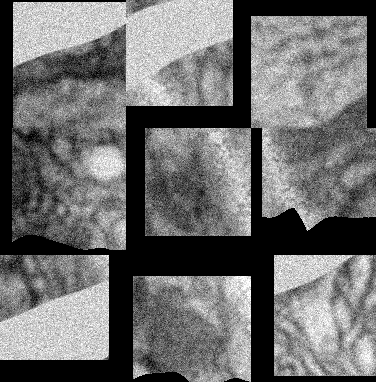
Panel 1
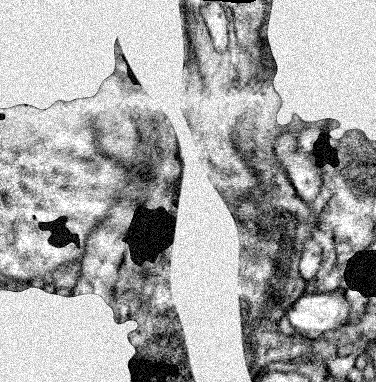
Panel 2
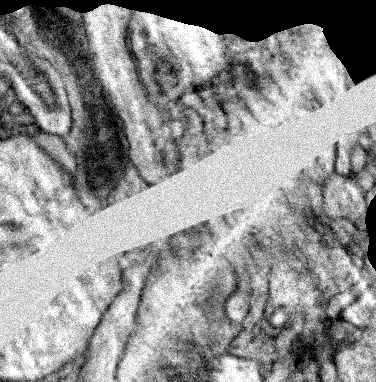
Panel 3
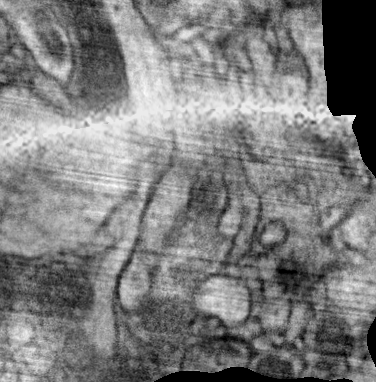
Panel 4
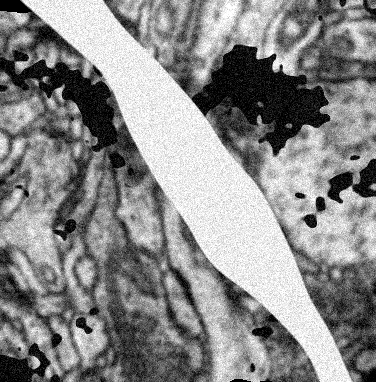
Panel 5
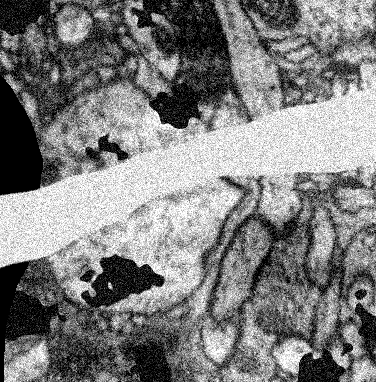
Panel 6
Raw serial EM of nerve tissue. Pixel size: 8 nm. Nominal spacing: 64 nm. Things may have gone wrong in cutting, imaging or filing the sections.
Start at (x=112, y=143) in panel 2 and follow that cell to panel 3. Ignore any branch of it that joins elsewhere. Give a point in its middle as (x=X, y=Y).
(x=55, y=145)

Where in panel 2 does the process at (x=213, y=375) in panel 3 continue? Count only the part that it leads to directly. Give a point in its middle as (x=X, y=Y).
(x=327, y=312)

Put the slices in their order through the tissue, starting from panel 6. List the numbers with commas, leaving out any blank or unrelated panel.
6, 4, 3, 5, 1, 2

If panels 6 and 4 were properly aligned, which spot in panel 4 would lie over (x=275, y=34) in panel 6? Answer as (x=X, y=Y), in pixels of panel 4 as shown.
(x=167, y=27)

